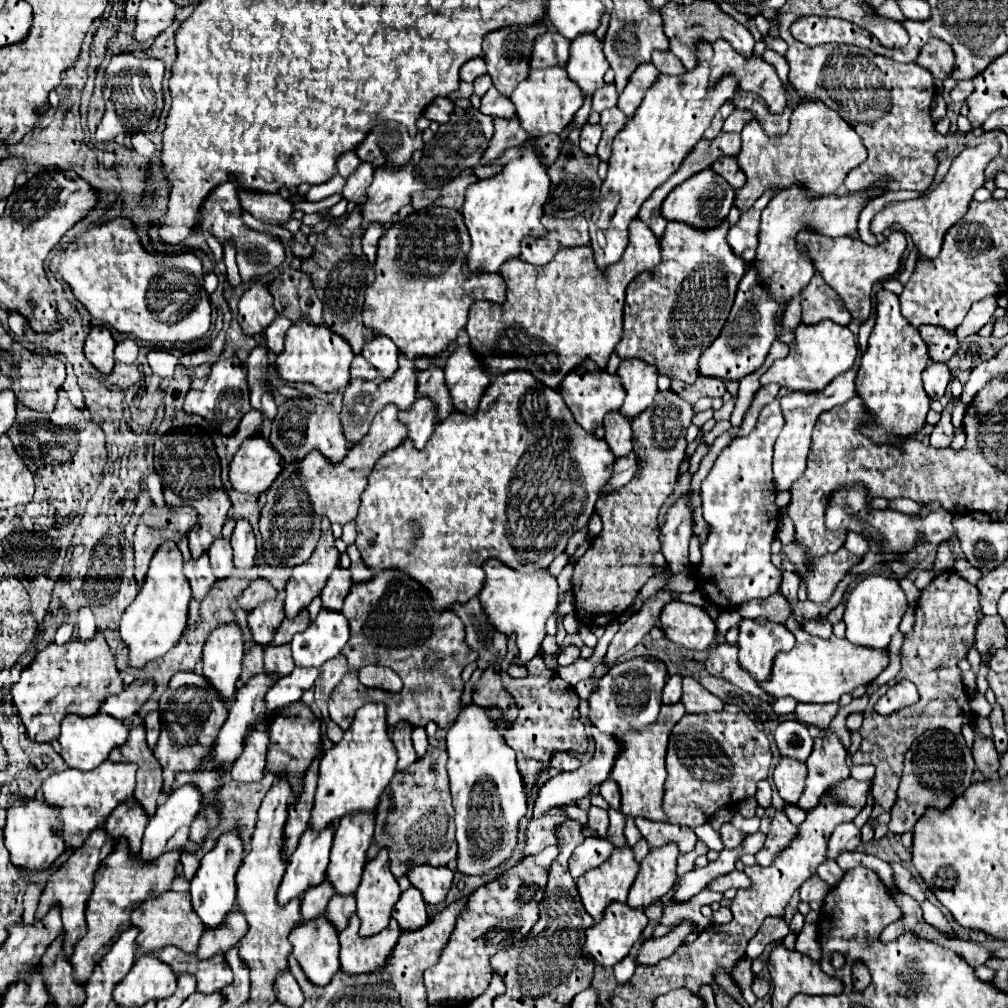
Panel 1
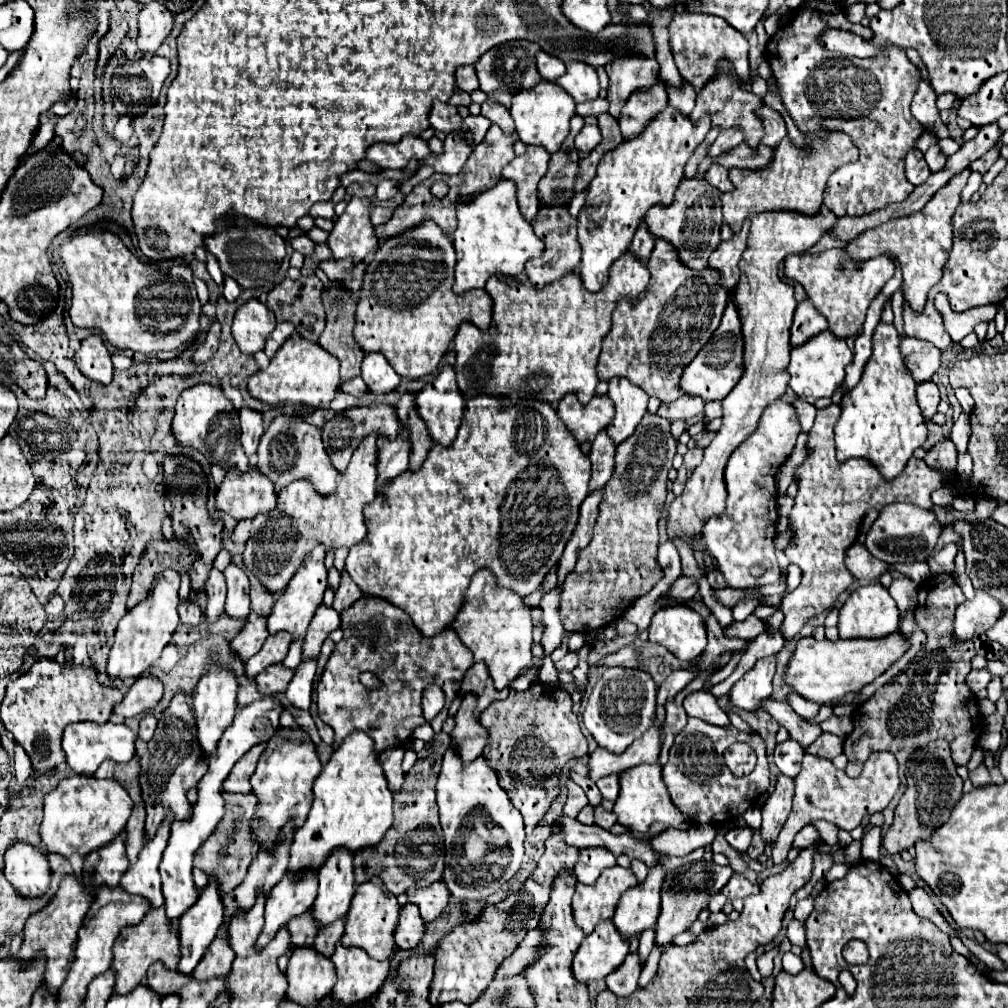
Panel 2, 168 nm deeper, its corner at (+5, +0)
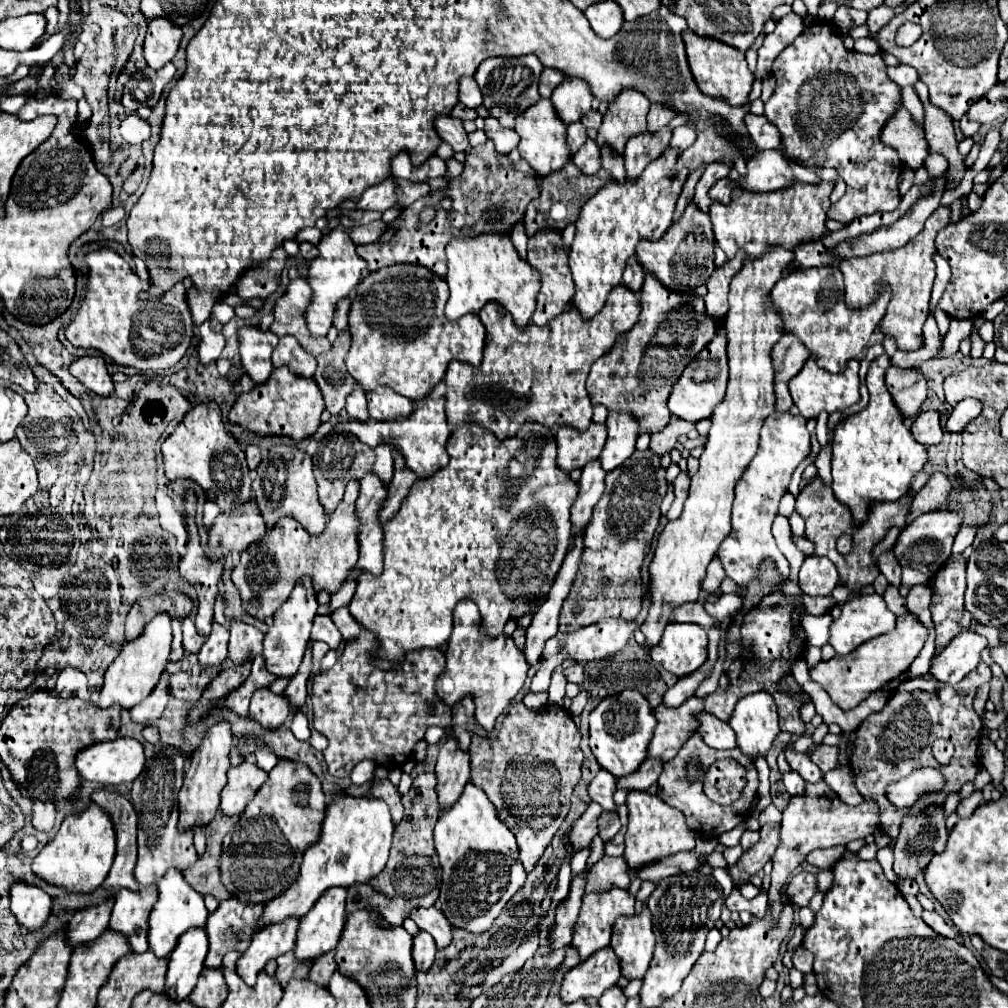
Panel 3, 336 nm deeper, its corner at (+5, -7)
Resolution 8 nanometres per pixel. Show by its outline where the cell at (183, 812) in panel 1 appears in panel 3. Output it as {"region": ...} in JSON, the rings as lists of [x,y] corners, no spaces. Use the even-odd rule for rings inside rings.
{"region":[[[151,885],[149,889],[141,889],[141,891],[119,889],[115,893],[115,907],[109,925],[111,929],[127,935],[131,951],[135,953],[143,953],[149,949],[149,941],[147,941],[149,915],[157,899],[159,899],[157,885]]]}

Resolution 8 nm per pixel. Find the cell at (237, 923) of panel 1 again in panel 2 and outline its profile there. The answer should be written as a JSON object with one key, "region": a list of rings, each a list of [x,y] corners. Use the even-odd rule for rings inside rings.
{"region":[[[217,936],[213,944],[207,948],[203,960],[197,964],[193,976],[195,980],[211,980],[211,978],[225,978],[231,972],[231,962],[235,952],[229,946],[227,936]]]}

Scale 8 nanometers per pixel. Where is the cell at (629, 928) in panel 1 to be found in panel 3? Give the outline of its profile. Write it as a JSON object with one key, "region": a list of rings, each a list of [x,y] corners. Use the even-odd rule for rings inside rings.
{"region":[[[603,947],[563,975],[561,999],[571,1003],[575,999],[599,997],[605,989],[613,987],[619,977],[621,967],[613,947]]]}

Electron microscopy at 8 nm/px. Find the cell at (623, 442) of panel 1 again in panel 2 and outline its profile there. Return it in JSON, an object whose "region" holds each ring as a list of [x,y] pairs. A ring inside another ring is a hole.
{"region":[[[599,432],[597,438],[593,440],[591,446],[591,484],[589,484],[589,492],[601,490],[607,480],[613,474],[613,466],[615,466],[615,444],[611,442],[611,438],[605,432]]]}

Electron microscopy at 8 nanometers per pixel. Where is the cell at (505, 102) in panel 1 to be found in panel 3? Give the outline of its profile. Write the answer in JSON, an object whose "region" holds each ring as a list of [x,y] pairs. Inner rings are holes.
{"region":[[[491,115],[485,119],[485,133],[489,135],[489,139],[493,139],[495,149],[499,153],[509,153],[519,143],[519,135],[513,129],[501,127],[501,123],[495,117],[491,117]]]}

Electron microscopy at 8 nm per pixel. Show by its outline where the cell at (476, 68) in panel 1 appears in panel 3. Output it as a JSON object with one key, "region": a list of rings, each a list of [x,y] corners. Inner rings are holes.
{"region":[[[463,77],[459,81],[459,101],[471,109],[477,109],[481,105],[481,91],[473,77]]]}

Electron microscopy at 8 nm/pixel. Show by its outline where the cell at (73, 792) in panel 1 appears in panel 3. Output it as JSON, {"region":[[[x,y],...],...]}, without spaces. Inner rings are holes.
{"region":[[[91,801],[87,809],[75,813],[71,819],[69,815],[63,819],[55,837],[33,859],[33,873],[67,891],[87,893],[97,889],[105,881],[113,859],[115,827],[111,823],[111,815],[107,815],[107,811],[101,805],[95,805]]]}

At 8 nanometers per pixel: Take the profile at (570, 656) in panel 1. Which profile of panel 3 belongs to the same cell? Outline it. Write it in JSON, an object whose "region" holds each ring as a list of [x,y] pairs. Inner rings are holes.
{"region":[[[577,663],[573,667],[567,667],[567,669],[563,669],[563,675],[571,683],[583,683],[583,665]]]}

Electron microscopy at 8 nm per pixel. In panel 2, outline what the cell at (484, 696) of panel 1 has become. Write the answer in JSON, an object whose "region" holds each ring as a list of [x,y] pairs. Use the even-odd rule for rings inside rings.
{"region":[[[465,696],[459,712],[455,714],[455,728],[451,732],[451,744],[463,764],[479,758],[487,744],[487,730],[473,718],[473,708],[475,696]]]}

